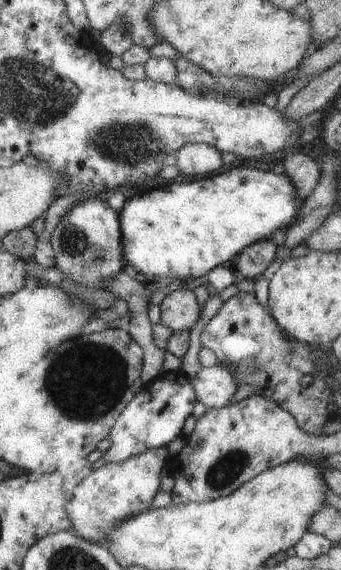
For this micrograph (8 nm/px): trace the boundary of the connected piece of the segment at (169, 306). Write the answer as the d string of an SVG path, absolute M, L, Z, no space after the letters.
M190 284L168 293L159 304L159 309L159 321L173 331L190 331L200 316L200 306Z

